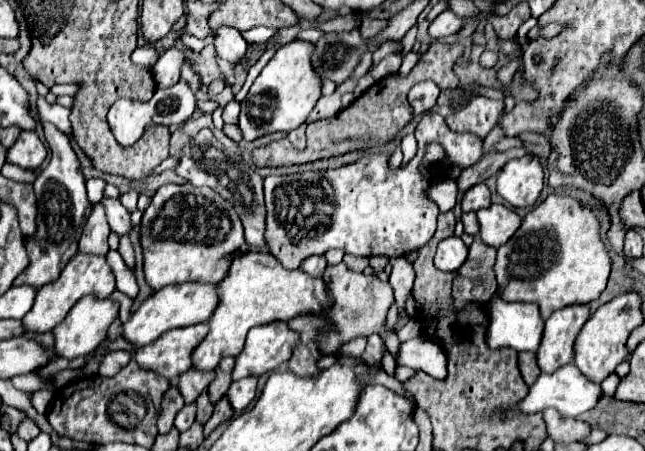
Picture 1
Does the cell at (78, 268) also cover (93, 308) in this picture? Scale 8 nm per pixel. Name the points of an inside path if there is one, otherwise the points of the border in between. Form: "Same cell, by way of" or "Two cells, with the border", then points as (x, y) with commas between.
Two cells, with the border (52, 331), (54, 328), (62, 325), (72, 306), (83, 297), (93, 296), (99, 299), (110, 297)

